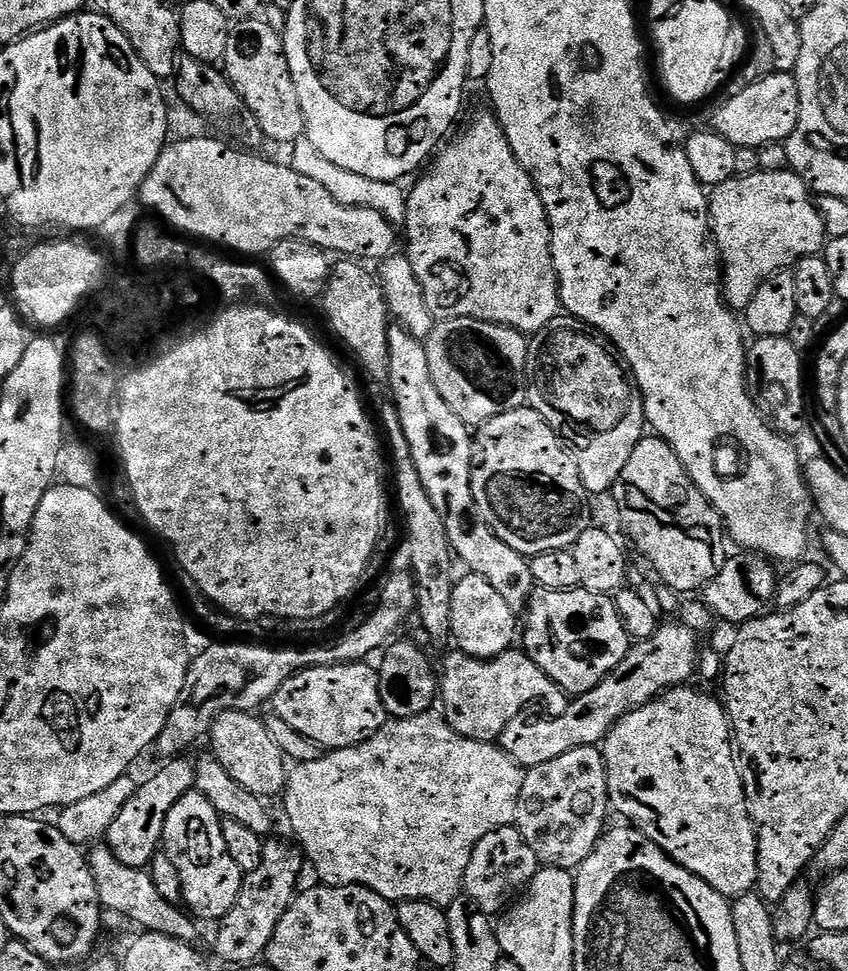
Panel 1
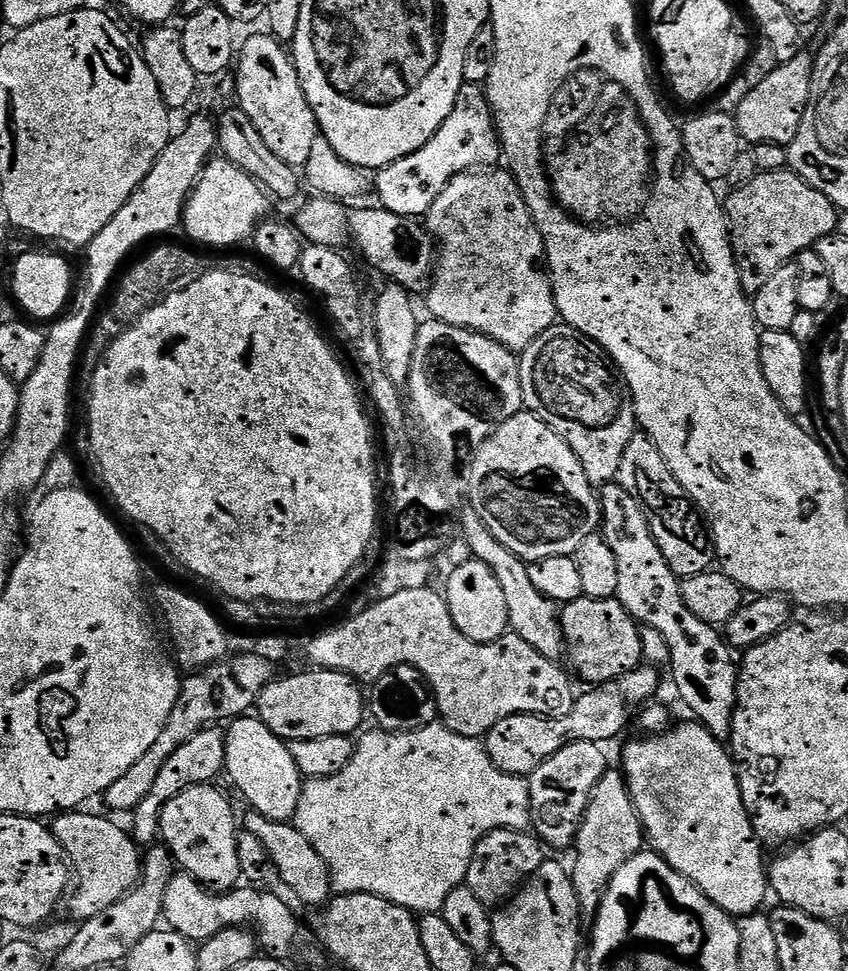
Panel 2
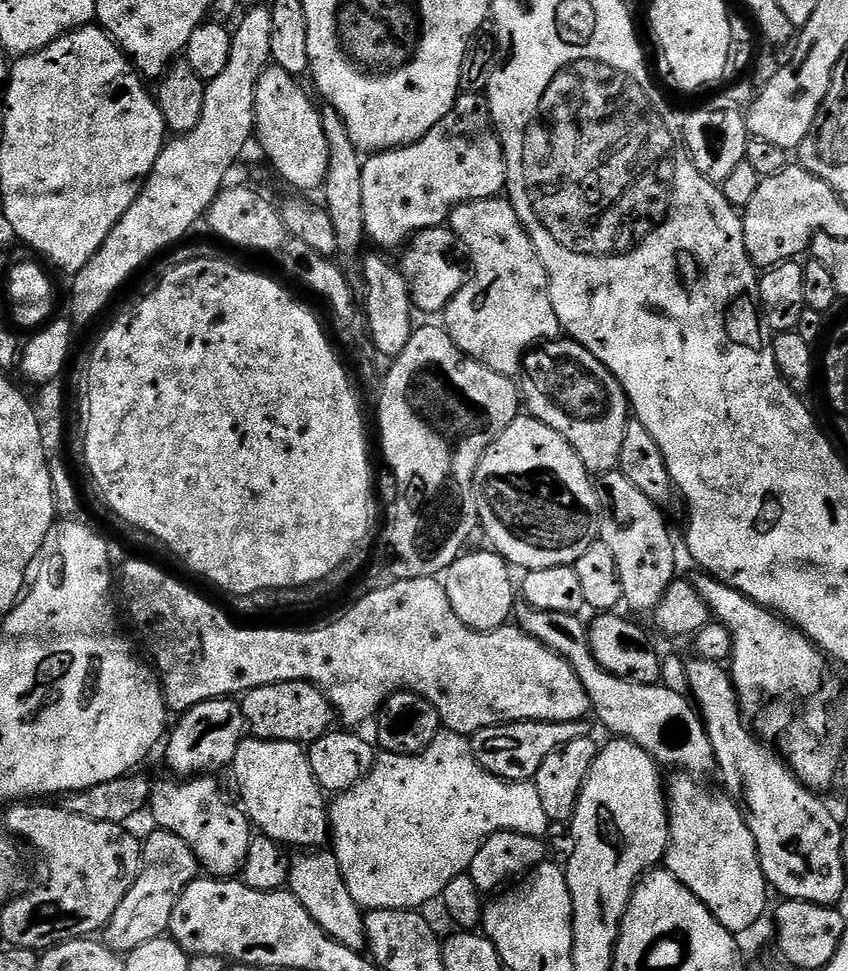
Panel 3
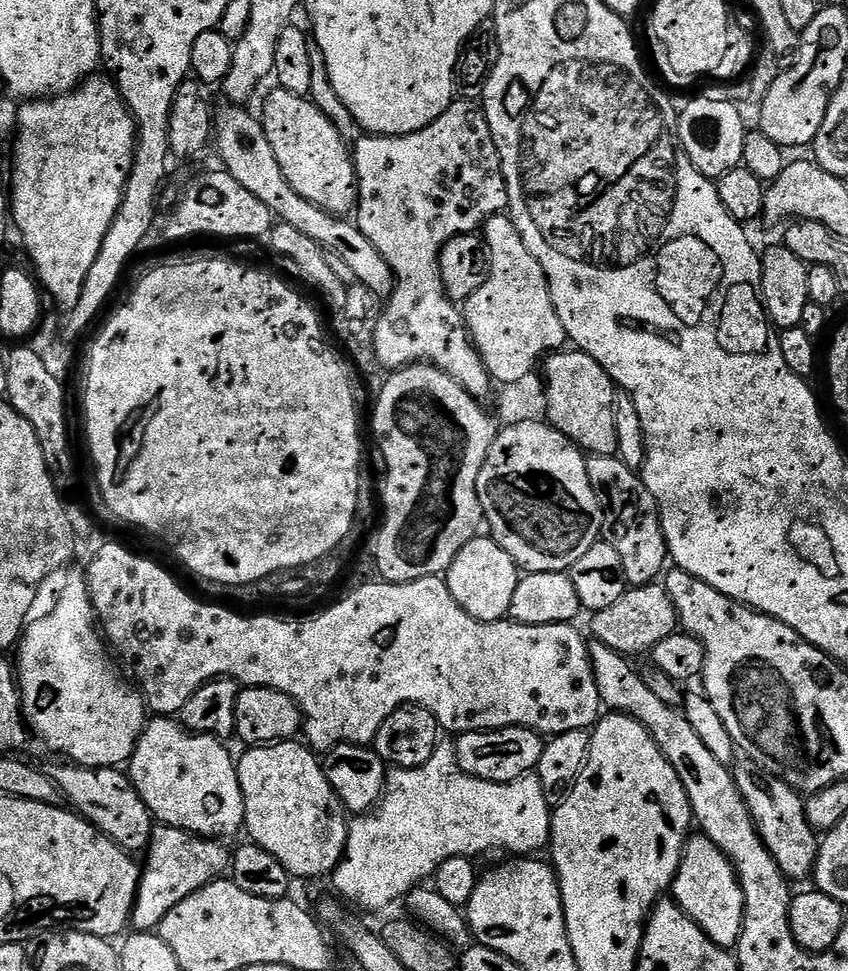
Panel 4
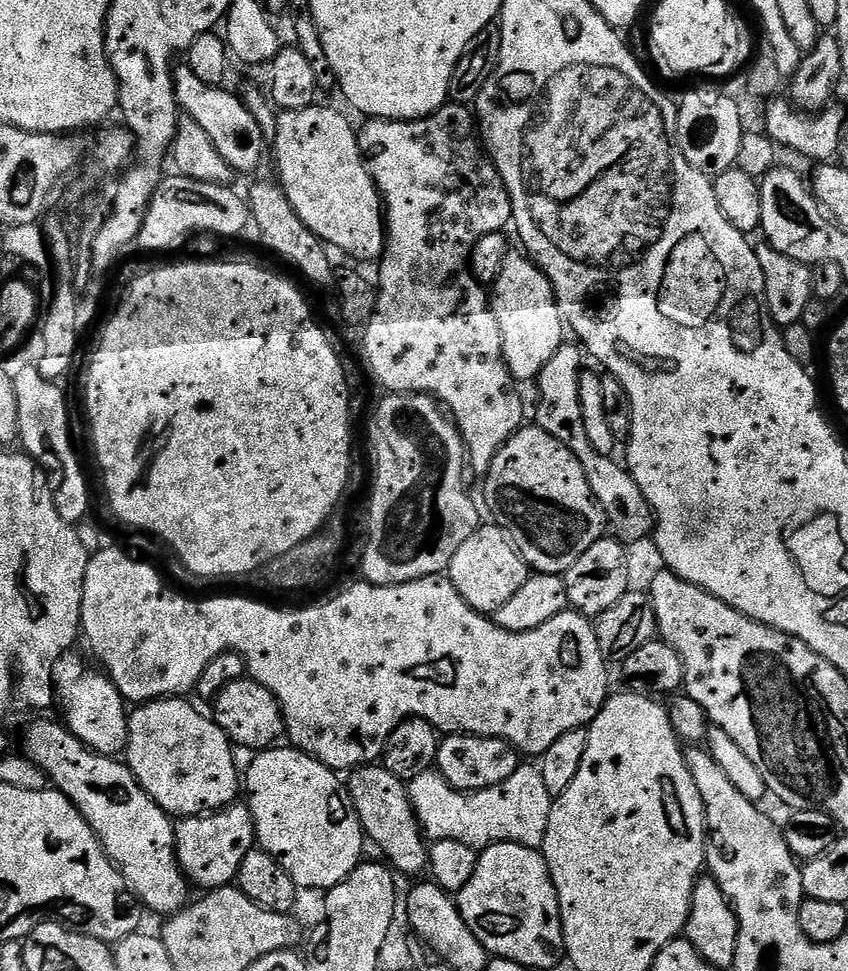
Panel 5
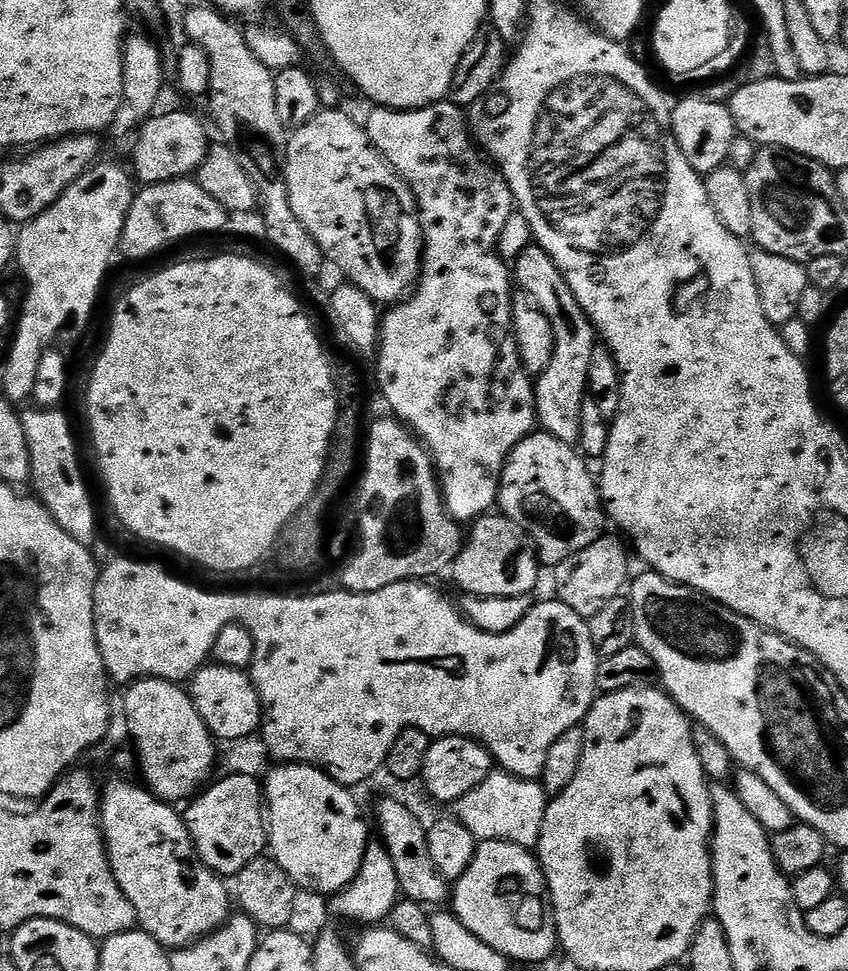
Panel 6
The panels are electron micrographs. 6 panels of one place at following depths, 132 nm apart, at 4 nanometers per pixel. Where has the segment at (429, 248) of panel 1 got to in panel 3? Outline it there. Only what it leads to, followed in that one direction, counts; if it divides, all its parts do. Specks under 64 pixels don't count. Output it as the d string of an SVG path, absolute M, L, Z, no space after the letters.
M500 196L456 205L452 209L450 227L464 243L470 257L470 275L456 297L444 307L443 327L458 346L458 350L462 350L470 358L490 366L490 370L503 376L519 377L525 352L543 341L557 339L562 332L558 314L554 314L554 306L550 302L548 275L534 250L534 242L530 242L530 234L526 234L518 214L514 214L514 206L507 198Z

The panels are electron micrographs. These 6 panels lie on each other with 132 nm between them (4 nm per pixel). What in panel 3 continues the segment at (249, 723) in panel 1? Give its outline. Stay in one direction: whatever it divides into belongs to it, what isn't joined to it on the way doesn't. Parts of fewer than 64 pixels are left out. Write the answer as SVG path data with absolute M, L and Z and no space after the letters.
M245 738L240 741L238 754L234 754L230 772L236 775L244 815L263 835L281 846L296 848L292 850L316 850L329 843L329 805L326 800L324 804L326 793L314 778L314 770L310 770L305 745Z

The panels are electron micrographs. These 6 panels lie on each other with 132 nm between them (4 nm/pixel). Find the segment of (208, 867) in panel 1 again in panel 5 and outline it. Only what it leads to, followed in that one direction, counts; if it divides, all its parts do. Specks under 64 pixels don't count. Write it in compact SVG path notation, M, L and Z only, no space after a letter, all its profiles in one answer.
M184 698L150 700L131 709L128 718L128 746L126 763L146 794L163 812L173 818L203 816L219 812L229 804L237 803L242 792L242 776L236 773L234 745L228 735L216 725L211 715L203 716Z

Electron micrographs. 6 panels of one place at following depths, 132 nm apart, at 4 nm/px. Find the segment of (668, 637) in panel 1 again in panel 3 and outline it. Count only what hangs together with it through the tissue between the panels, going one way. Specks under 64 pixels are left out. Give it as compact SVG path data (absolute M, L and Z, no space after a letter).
M516 720L512 724L495 724L478 730L470 737L472 753L478 763L490 774L503 780L531 781L538 774L542 762L550 758L554 750L574 742L574 738L589 735L584 720L554 722L553 720Z

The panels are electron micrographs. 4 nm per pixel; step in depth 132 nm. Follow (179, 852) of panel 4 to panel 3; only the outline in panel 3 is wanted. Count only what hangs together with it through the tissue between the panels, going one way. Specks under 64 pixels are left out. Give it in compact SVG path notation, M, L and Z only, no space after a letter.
M152 830L148 841L145 839L142 844L142 863L134 886L126 894L126 898L122 898L122 902L118 902L118 910L114 910L114 918L110 918L108 925L102 929L102 942L117 954L127 954L138 950L138 946L142 946L146 942L161 939L168 932L170 918L174 914L174 906L178 902L178 898L186 890L186 886L190 886L190 882L197 879L197 876L196 856L190 850L190 846L186 846L186 842L182 842L182 838L178 838L178 834Z

